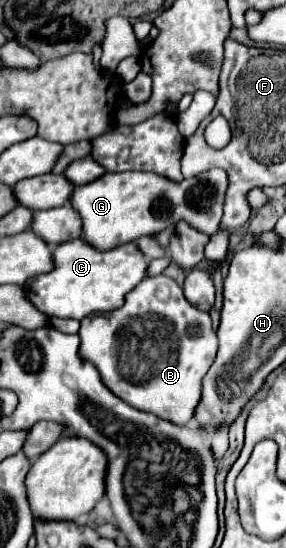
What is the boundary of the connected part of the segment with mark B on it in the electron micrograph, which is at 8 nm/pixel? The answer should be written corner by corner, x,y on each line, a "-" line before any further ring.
157,275
143,279
125,295
125,305
113,313
87,315
79,329
79,357
97,367
103,383
125,403
135,409
153,413
177,425
187,425
201,401
201,381
209,371
217,353
217,335
211,327
211,317
195,309
183,295
183,289
171,277

